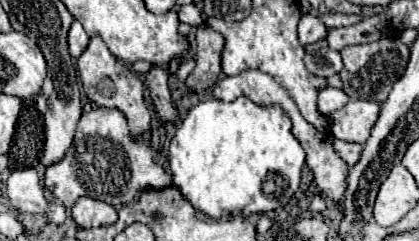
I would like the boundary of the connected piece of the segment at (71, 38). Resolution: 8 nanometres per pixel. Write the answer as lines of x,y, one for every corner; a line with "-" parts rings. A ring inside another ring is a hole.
78,20
72,22
70,30
68,30
68,48
70,48
70,56
78,58
84,50
86,50
86,44
88,44
88,34
84,32
82,24

